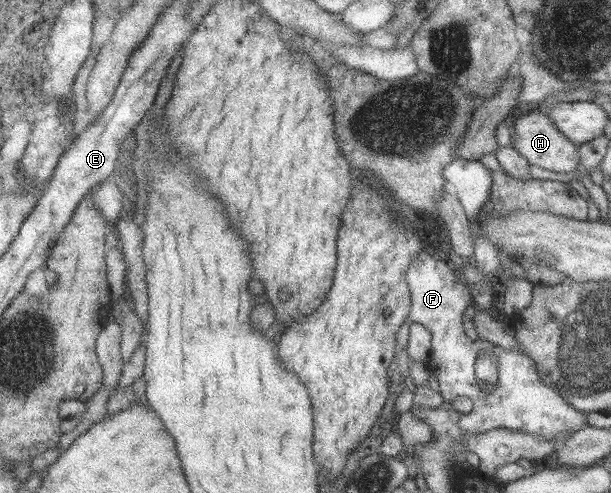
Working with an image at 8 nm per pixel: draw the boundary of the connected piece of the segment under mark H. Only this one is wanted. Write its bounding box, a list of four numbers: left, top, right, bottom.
[510,107,578,173]

